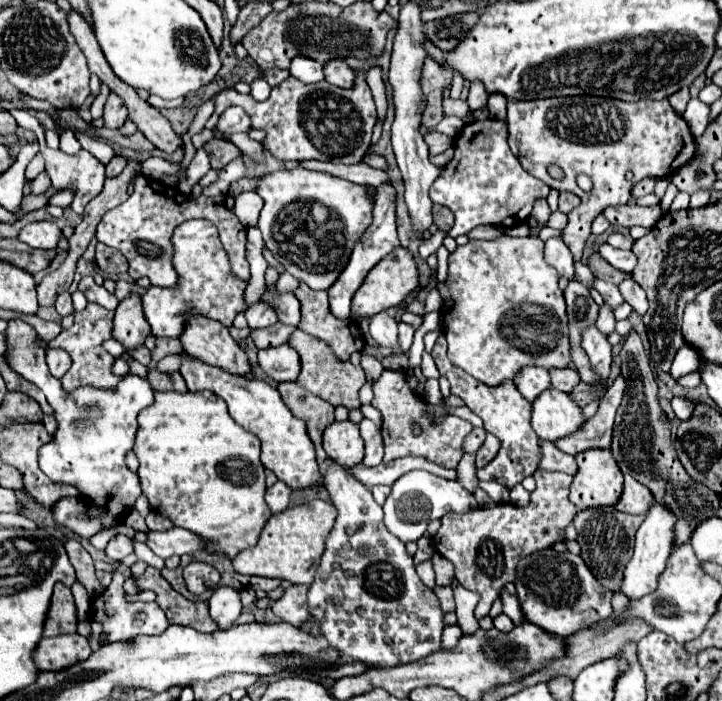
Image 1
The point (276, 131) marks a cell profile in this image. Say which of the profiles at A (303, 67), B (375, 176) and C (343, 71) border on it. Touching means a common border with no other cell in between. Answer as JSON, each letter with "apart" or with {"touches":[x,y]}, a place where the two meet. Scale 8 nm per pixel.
{"A":{"touches":[304,81]},"B":{"touches":[330,161]},"C":{"touches":[338,85]}}

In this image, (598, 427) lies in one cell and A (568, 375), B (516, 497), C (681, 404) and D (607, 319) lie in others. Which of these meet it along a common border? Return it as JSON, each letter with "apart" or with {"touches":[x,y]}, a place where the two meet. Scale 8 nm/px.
{"A":"apart","B":"apart","C":"apart","D":"apart"}

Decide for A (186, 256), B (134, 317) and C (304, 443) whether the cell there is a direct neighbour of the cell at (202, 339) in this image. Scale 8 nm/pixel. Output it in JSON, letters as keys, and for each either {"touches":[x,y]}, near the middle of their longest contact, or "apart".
{"A":{"touches":[206,318]},"B":"apart","C":{"touches":[220,367]}}

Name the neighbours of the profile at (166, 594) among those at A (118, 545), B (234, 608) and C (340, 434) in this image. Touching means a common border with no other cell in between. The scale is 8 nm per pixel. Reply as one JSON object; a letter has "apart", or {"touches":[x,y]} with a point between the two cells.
{"A":"apart","B":{"touches":[211,616]},"C":"apart"}

